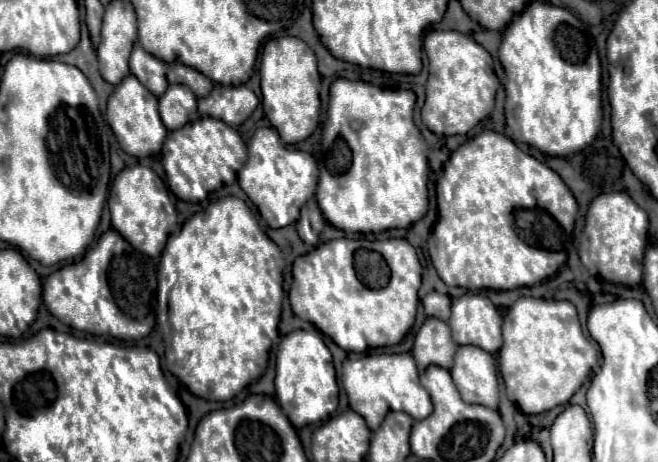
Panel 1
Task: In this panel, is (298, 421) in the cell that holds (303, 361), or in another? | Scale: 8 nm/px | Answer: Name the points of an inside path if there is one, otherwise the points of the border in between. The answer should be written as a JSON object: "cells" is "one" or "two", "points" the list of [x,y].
{"cells":"one","points":[[305,382],[300,387],[305,397],[302,417]]}

